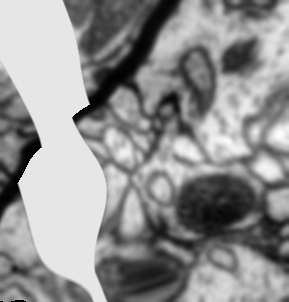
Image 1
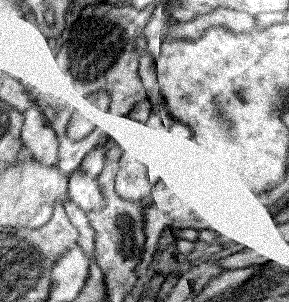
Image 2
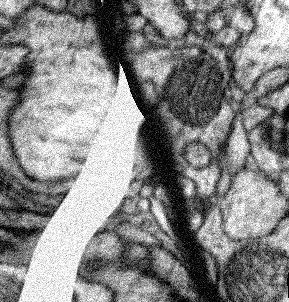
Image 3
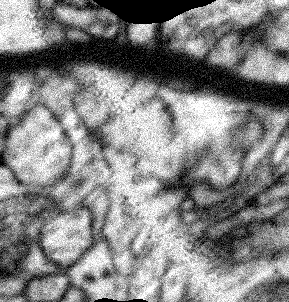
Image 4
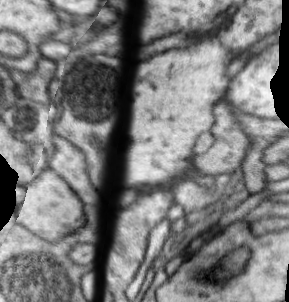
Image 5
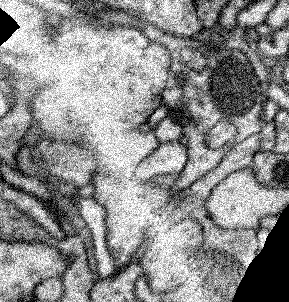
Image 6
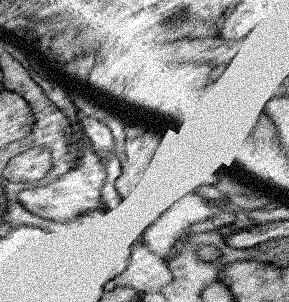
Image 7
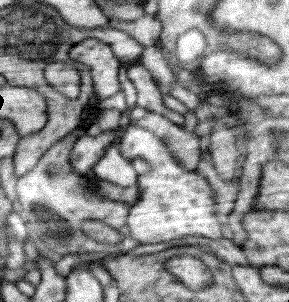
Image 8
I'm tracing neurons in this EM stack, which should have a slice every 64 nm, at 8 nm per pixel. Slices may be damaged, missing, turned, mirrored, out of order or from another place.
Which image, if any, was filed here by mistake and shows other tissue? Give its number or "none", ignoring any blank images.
none

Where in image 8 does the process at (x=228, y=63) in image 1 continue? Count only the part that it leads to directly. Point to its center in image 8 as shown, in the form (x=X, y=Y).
(x=181, y=205)

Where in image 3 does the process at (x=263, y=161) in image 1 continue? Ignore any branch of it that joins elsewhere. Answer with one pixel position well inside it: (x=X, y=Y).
(x=132, y=42)

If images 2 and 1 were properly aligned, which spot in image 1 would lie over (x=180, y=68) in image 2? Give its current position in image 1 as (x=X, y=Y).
(x=213, y=128)

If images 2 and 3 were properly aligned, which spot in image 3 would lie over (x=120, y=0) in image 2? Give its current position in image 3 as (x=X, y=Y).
(x=167, y=41)

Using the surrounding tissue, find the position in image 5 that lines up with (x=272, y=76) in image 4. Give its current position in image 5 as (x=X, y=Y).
(x=218, y=57)

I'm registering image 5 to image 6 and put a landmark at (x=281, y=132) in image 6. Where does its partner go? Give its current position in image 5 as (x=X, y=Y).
(x=38, y=78)

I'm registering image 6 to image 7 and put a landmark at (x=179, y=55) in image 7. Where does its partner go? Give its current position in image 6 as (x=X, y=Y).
(x=114, y=31)

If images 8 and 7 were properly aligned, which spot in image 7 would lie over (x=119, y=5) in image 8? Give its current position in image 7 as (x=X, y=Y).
(x=113, y=300)

